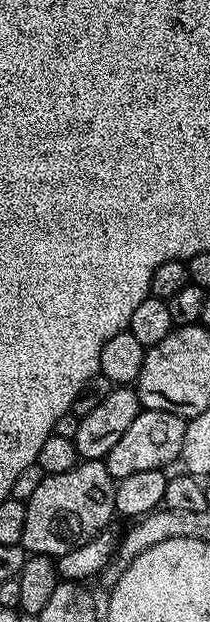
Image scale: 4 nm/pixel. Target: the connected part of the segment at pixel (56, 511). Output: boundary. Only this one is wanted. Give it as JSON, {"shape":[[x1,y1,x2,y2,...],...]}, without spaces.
{"shape":[[82,460,71,471,46,475,43,483,39,483,37,490,31,494,31,499,25,502,27,519,23,522,21,548,29,555,40,555,56,559,65,553,70,553,73,549,78,549,80,545,86,545,98,533,110,528,109,520,115,517,113,508,114,488,115,479,107,471,104,460]]}

